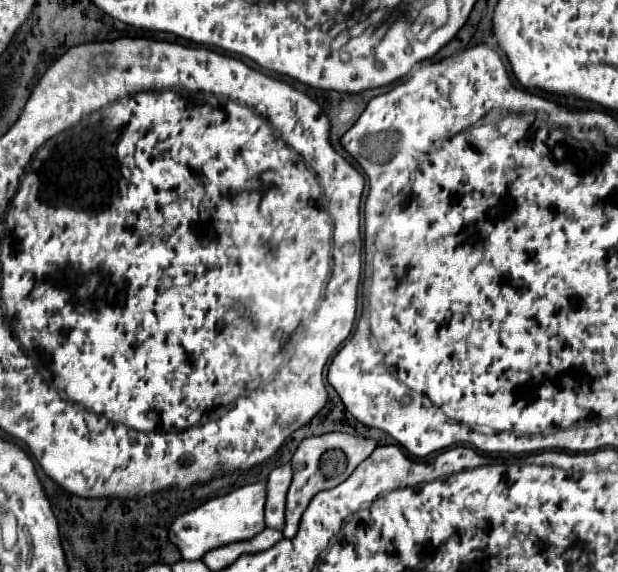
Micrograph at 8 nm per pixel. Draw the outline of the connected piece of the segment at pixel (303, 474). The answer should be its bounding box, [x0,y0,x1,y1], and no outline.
[283,432,377,538]

